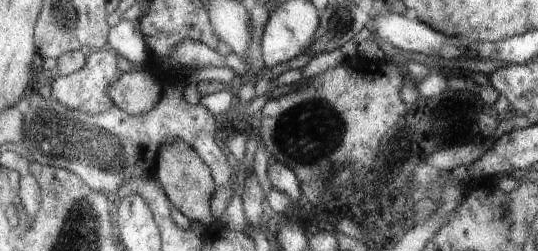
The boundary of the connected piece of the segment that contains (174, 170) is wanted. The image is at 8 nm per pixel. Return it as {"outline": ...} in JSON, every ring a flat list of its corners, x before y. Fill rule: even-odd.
{"outline":[[176,139,161,148,159,160,156,165,155,177,165,188,176,210,188,218,206,228,214,220,210,202,216,190,214,178,208,166,184,141]]}

